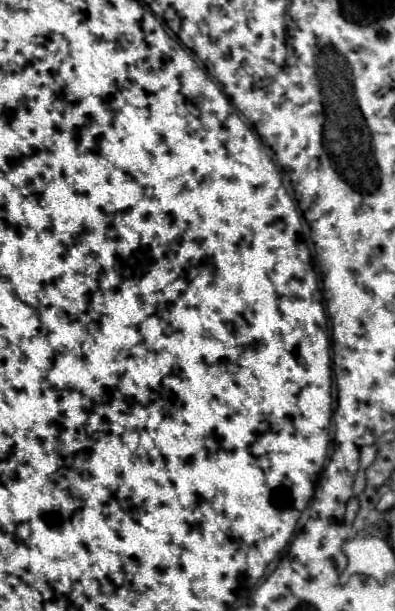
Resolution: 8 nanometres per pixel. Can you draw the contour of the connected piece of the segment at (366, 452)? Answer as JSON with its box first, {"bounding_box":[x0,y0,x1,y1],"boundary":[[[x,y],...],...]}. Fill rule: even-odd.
{"bounding_box":[360,444,377,470],"boundary":[[[377,444],[363,447],[361,449],[360,470],[365,470],[366,468],[368,468],[375,461],[377,453]]]}

